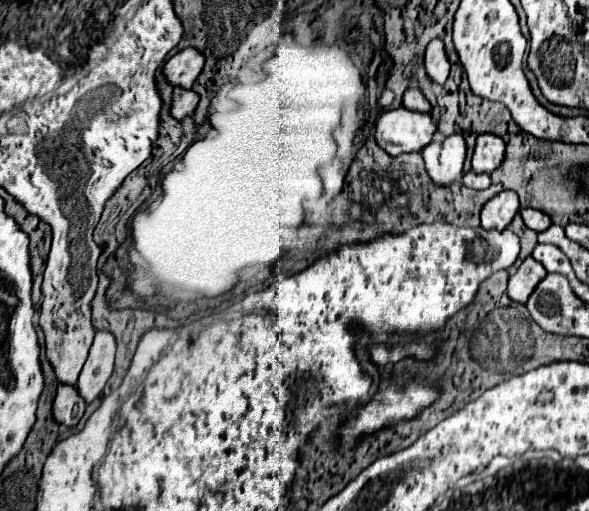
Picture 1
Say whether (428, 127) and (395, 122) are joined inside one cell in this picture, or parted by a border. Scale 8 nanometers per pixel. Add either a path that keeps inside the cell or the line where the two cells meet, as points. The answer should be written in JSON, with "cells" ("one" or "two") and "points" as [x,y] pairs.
{"cells":"one","points":[[412,119]]}

